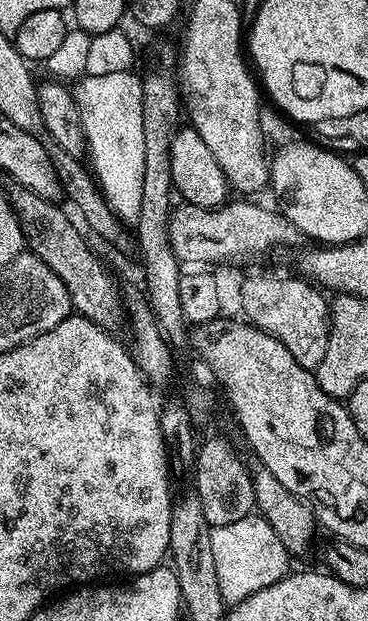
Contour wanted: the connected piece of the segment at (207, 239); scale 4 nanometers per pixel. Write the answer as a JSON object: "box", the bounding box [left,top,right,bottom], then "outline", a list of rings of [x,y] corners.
{"box":[168,200,302,263],"outline":[[[235,200],[229,201],[223,206],[217,206],[215,210],[198,208],[197,206],[181,205],[173,213],[172,220],[168,224],[168,235],[172,241],[172,250],[181,263],[188,262],[240,262],[243,258],[260,258],[271,250],[280,250],[283,246],[296,246],[302,242],[302,235],[290,220],[286,220],[283,214],[275,209],[267,210],[259,206],[256,200]]]}

